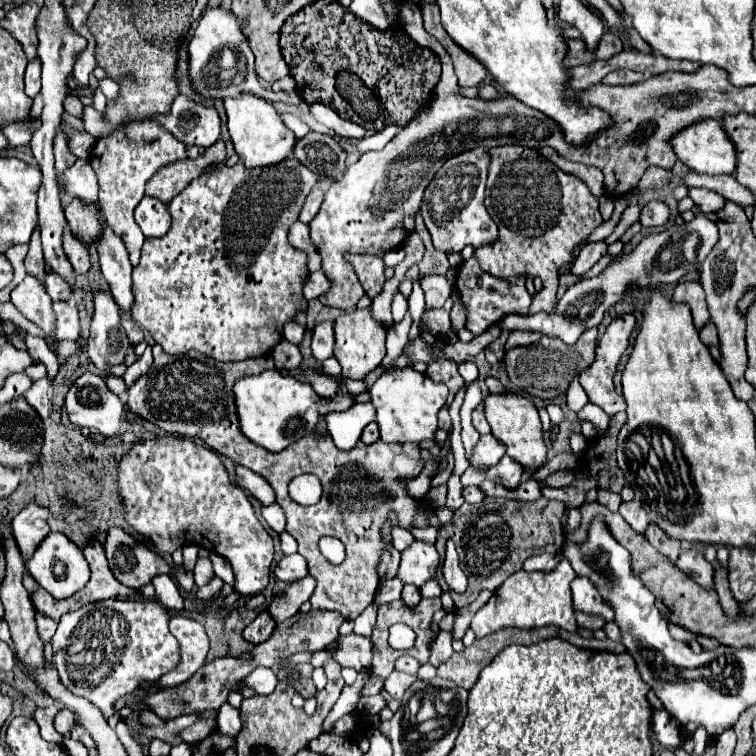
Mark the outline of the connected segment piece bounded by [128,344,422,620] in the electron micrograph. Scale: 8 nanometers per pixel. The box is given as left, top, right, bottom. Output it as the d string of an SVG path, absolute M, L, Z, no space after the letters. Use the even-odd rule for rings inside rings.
M154 346L154 364L150 372L138 378L128 388L128 408L148 422L156 424L166 434L182 434L190 438L200 438L214 452L228 456L232 462L250 468L252 472L264 476L276 492L276 502L282 506L286 514L286 532L298 540L298 552L308 560L310 574L318 580L314 594L310 596L312 608L336 610L344 618L354 620L362 614L362 610L374 600L380 578L376 572L382 540L380 528L386 520L388 512L398 512L398 520L402 528L414 528L412 518L414 512L422 506L410 498L396 482L398 476L408 478L420 472L420 456L414 456L412 446L406 444L386 444L378 440L378 444L362 444L348 454L338 450L330 436L326 440L314 440L314 434L294 442L286 448L286 452L266 452L256 444L250 444L238 432L236 408L232 386L234 380L264 372L266 368L274 368L272 356L260 356L246 362L216 362L208 356L202 356L194 350L182 356L170 356L162 350L162 346ZM300 474L318 474L324 492L316 506L300 506L288 494L288 484L292 478ZM322 536L334 536L346 546L346 560L338 566L330 564L318 550L318 540Z

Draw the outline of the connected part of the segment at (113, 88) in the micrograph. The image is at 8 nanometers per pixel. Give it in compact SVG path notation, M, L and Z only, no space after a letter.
M112 78L100 80L100 86L98 86L98 88L102 90L102 94L104 94L108 100L114 100L114 98L120 94L120 86L118 86L118 82L112 80Z

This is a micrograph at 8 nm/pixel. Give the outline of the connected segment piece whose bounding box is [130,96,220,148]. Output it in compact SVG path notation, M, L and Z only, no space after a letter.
M176 96L172 102L172 110L166 114L154 114L140 120L130 122L156 122L160 128L168 130L176 140L188 146L212 146L220 136L220 118L214 108L206 108L202 104L192 102L186 96Z

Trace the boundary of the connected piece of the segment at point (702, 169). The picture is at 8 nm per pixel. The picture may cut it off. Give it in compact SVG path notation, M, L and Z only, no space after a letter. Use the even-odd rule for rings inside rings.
M700 120L698 124L692 124L692 128L686 128L680 132L680 136L674 136L672 142L680 162L684 162L690 170L700 174L732 174L736 170L736 146L726 134L722 122L718 120Z

